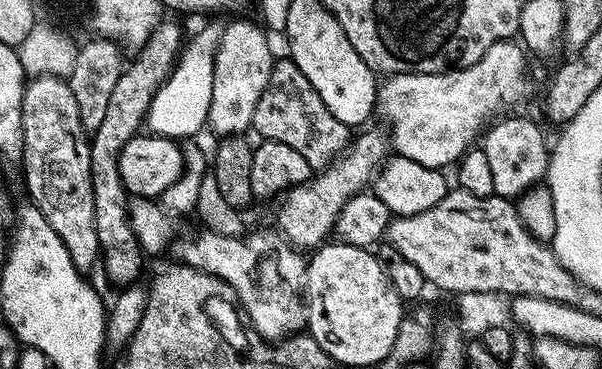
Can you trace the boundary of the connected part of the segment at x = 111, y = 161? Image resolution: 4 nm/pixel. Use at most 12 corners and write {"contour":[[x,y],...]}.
{"contour":[[163,21],[125,64],[90,139],[101,266],[137,284],[144,252],[118,158],[184,35]]}

